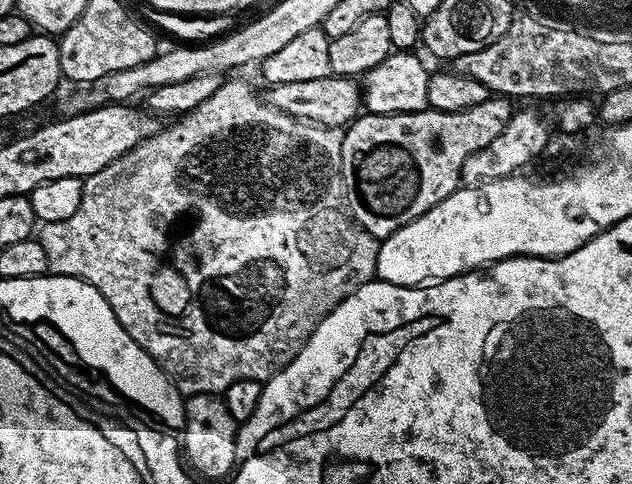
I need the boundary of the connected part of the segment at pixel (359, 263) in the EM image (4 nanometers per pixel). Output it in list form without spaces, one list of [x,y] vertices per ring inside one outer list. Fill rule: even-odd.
[[[228,77],[220,84],[210,97],[206,97],[206,101],[202,101],[202,105],[198,105],[193,111],[187,111],[184,115],[179,116],[175,121],[165,126],[163,129],[150,136],[146,141],[142,141],[134,149],[127,151],[122,157],[118,157],[118,161],[114,161],[110,165],[106,165],[102,169],[98,169],[98,173],[89,175],[84,180],[84,188],[82,189],[82,201],[78,201],[78,213],[74,213],[74,217],[66,217],[66,221],[54,221],[53,223],[43,224],[39,228],[38,238],[42,249],[46,249],[46,261],[48,262],[49,272],[53,275],[65,275],[66,277],[74,277],[81,279],[90,284],[94,289],[98,289],[98,293],[102,293],[102,297],[106,297],[106,301],[110,305],[110,309],[114,309],[114,317],[118,317],[118,321],[122,325],[122,329],[126,329],[126,333],[130,333],[130,337],[140,348],[154,360],[161,371],[172,381],[172,386],[185,396],[190,395],[215,395],[222,393],[230,384],[239,379],[259,379],[267,381],[273,375],[277,375],[284,366],[290,361],[294,361],[294,357],[302,349],[302,345],[306,345],[308,338],[314,333],[316,326],[321,323],[328,314],[336,308],[350,293],[354,293],[364,283],[373,282],[376,273],[376,262],[378,261],[378,249],[380,243],[370,233],[366,233],[366,229],[362,229],[362,233],[356,229],[356,222],[346,210],[344,202],[344,182],[342,181],[342,173],[340,172],[340,161],[342,159],[342,141],[344,140],[344,131],[339,127],[321,127],[315,123],[309,123],[303,119],[296,119],[293,115],[287,115],[278,110],[277,107],[271,105],[263,98],[256,96],[256,91],[244,79],[232,79],[236,77]]]

